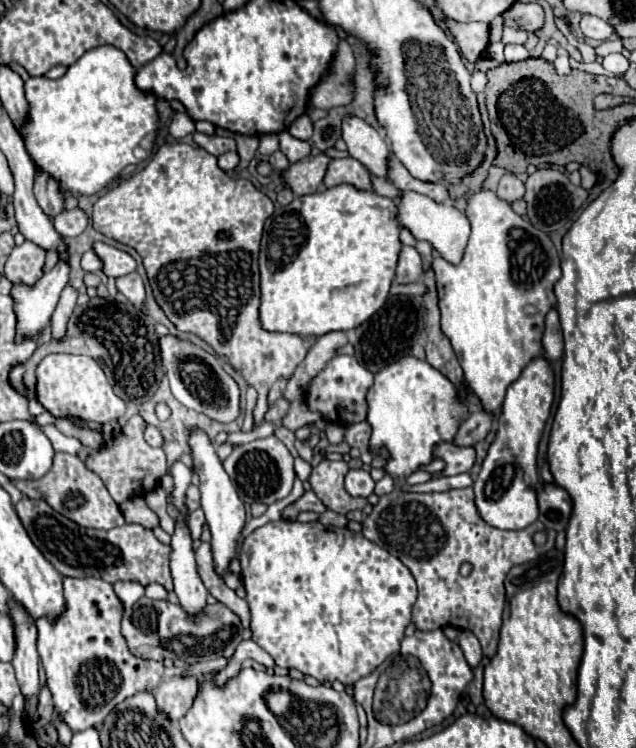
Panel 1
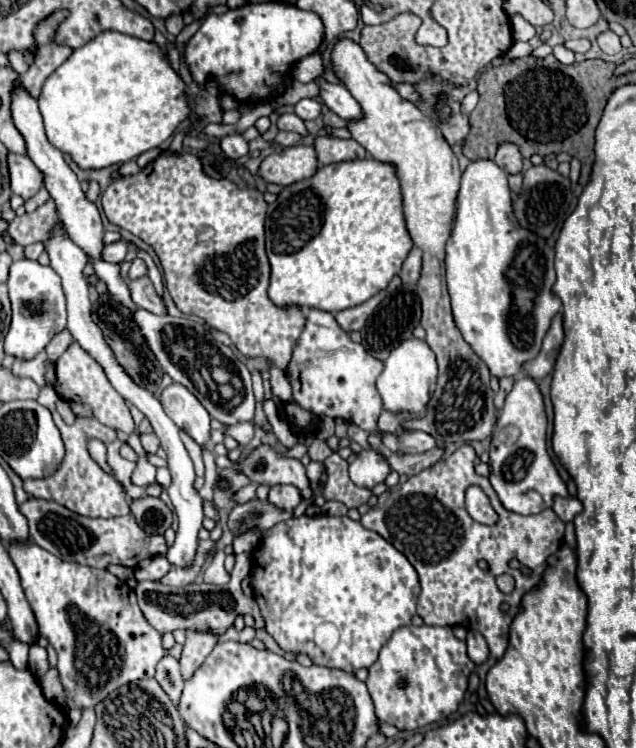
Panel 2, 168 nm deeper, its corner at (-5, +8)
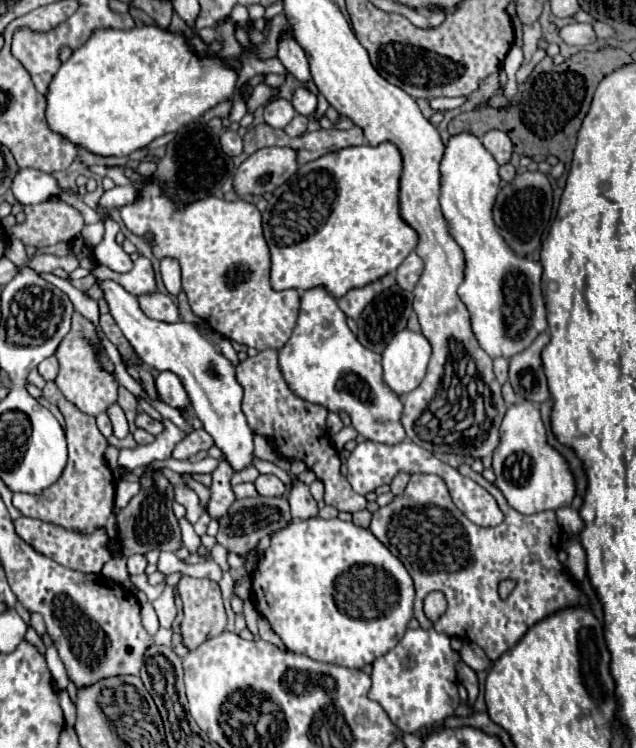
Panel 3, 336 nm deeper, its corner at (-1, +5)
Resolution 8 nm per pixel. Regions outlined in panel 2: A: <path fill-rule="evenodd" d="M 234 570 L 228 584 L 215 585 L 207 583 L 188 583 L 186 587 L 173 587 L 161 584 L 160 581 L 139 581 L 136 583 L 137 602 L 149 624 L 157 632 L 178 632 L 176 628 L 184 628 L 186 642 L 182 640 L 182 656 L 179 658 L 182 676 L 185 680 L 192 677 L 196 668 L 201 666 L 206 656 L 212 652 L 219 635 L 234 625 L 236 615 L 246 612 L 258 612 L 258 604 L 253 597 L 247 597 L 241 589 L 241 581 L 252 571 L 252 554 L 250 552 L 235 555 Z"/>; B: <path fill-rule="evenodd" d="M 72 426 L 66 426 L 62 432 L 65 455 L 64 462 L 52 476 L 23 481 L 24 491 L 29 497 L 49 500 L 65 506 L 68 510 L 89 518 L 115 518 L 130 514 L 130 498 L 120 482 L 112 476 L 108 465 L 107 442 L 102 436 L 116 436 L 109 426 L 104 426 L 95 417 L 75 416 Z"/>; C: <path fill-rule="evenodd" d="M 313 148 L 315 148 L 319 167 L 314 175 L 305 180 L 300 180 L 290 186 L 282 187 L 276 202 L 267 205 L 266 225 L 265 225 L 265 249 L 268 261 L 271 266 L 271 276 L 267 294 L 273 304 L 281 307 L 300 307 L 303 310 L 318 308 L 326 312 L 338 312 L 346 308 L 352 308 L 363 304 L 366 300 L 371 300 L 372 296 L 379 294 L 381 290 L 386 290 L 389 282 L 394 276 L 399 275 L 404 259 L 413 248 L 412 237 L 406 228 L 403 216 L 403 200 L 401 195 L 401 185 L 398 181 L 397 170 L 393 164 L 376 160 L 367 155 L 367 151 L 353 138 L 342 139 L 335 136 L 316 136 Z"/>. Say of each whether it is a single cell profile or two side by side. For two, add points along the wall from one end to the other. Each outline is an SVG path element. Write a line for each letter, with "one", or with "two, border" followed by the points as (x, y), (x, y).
A: two, border (184, 632), (187, 629), (203, 630), (209, 628), (218, 635)
B: two, border (106, 443), (99, 439), (91, 438), (86, 446), (89, 455), (111, 475)
C: two, border (367, 156), (343, 161), (319, 165)

